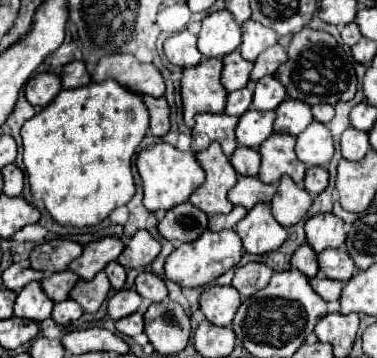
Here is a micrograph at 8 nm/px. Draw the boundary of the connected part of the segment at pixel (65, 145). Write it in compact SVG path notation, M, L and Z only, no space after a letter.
M114 79L102 83L88 83L80 89L62 89L56 99L44 107L38 115L22 125L24 167L30 173L30 191L34 199L40 199L46 211L60 225L86 227L106 219L116 207L126 205L134 193L132 155L148 131L148 109L142 103L142 95L128 91Z

